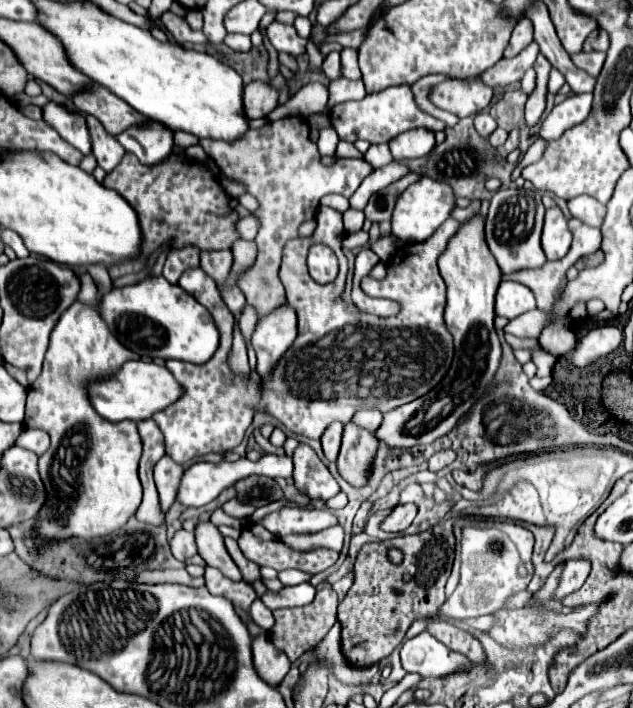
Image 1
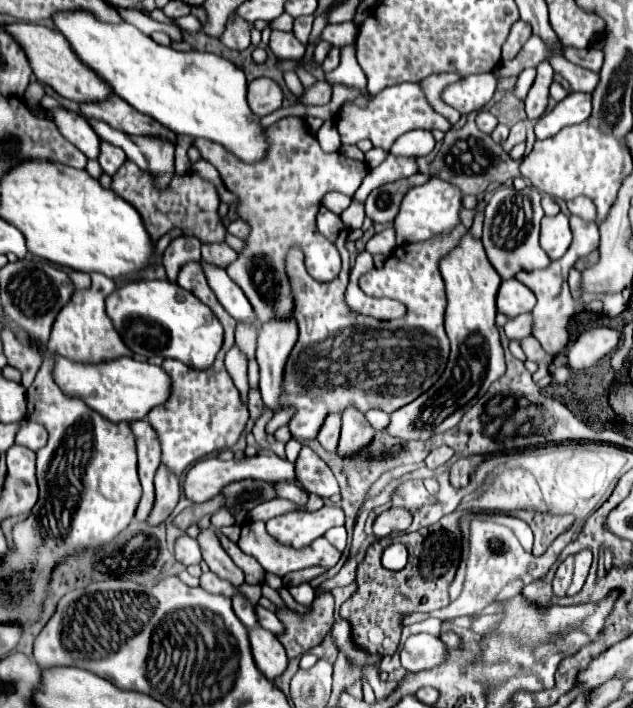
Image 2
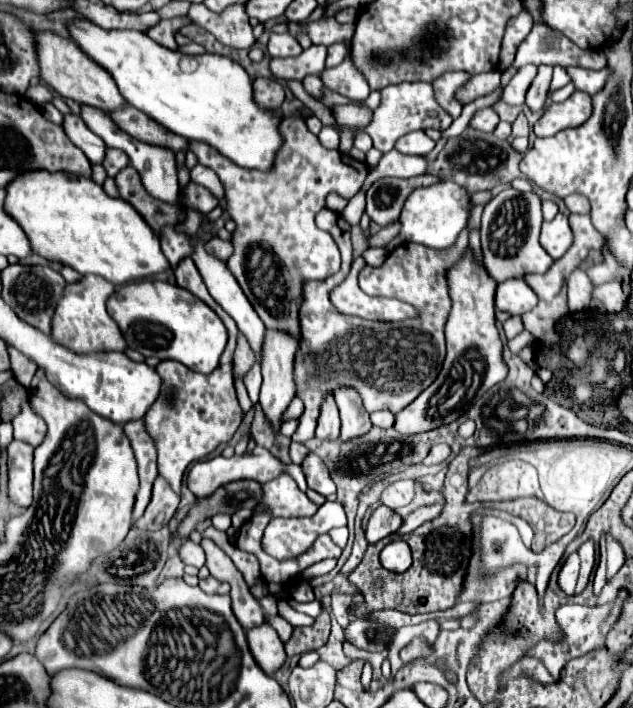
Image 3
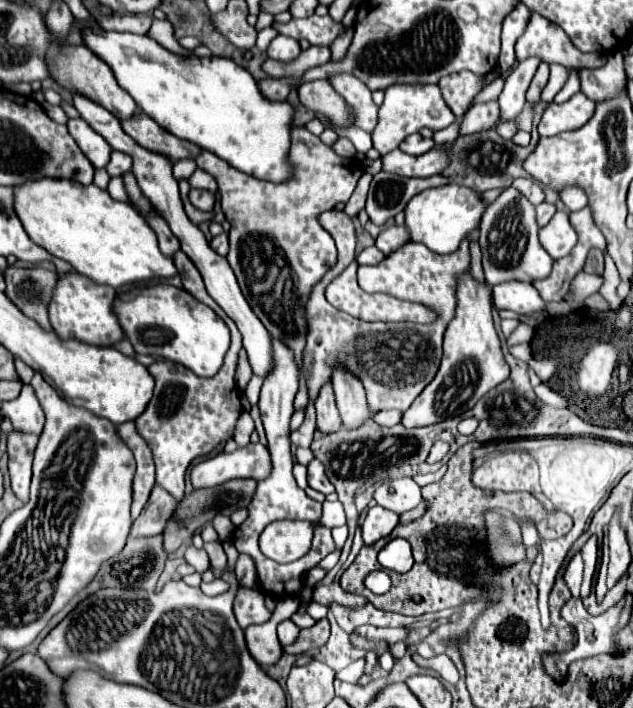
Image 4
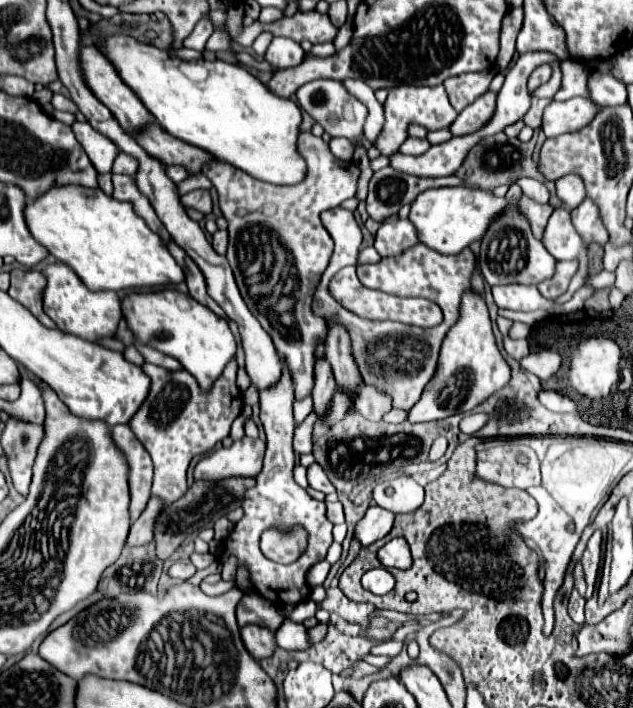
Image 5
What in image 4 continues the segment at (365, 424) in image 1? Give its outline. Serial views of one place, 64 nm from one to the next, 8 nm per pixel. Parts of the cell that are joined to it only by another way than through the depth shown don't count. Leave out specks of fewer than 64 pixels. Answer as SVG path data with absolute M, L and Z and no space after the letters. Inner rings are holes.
M382 410L374 416L374 420L380 424L380 426L396 426L400 424L402 420L402 412L400 410Z

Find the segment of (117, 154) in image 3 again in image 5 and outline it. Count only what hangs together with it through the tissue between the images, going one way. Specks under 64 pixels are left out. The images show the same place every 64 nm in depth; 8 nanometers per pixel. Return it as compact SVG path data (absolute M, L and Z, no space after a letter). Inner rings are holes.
M120 152L118 158L116 158L116 162L114 162L112 172L120 172L120 174L128 174L128 176L136 176L136 172L138 172L138 160L136 160L134 156L130 156L130 154Z

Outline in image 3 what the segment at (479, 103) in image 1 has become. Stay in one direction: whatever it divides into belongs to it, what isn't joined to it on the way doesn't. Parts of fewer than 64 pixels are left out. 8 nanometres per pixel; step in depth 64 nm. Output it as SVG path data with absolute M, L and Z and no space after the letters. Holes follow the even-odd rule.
M492 70L492 72L486 72L486 74L476 74L476 76L472 76L472 80L464 88L460 88L458 100L462 104L468 104L474 98L492 92L496 86L500 86L500 70Z

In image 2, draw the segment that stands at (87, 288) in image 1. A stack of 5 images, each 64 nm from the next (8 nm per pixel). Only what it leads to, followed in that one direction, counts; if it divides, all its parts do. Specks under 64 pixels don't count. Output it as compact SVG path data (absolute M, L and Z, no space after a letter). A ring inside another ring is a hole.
M71 271L69 273L69 277L72 280L73 284L75 285L76 289L86 289L90 287L91 278L90 274L79 272L79 271Z

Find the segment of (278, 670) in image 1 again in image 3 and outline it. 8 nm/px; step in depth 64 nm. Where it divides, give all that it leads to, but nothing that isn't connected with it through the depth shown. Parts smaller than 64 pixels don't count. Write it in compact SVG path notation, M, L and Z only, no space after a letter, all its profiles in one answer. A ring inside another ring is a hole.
M268 623L256 628L250 628L246 632L248 638L248 646L250 652L254 656L254 660L258 662L258 666L270 676L272 672L276 672L284 660L286 660L286 652L284 652L284 644L278 638L278 634Z

